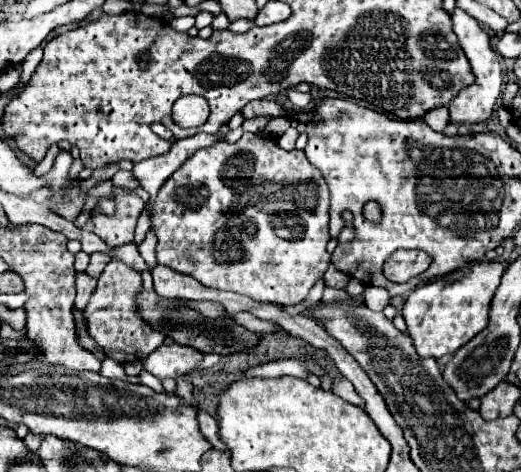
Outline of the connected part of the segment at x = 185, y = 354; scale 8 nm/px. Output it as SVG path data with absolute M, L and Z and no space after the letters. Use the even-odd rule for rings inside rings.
M177 343L161 345L149 357L145 357L143 369L149 371L151 375L155 375L157 379L159 377L161 379L165 379L165 377L177 379L177 377L197 369L201 359L203 359L203 353L193 351L191 347L183 347Z

